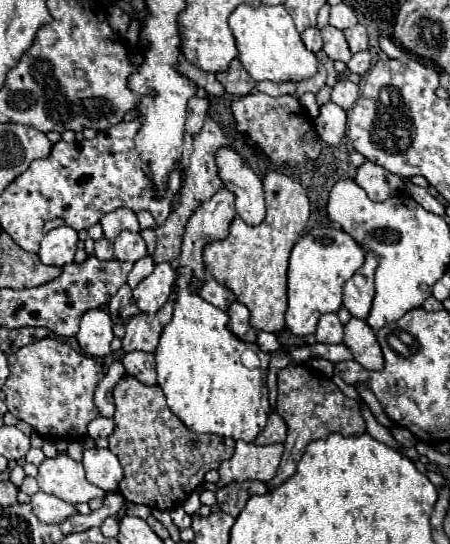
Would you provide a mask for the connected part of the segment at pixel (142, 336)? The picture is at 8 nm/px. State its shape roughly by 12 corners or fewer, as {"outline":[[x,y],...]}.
{"outline":[[174,299],[158,313],[138,313],[126,323],[122,349],[154,353],[172,319]]}

